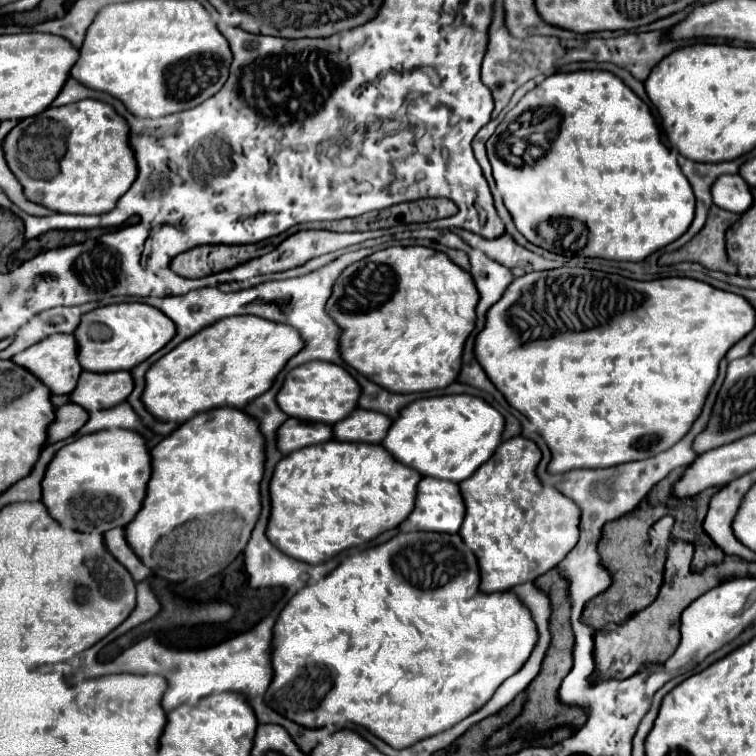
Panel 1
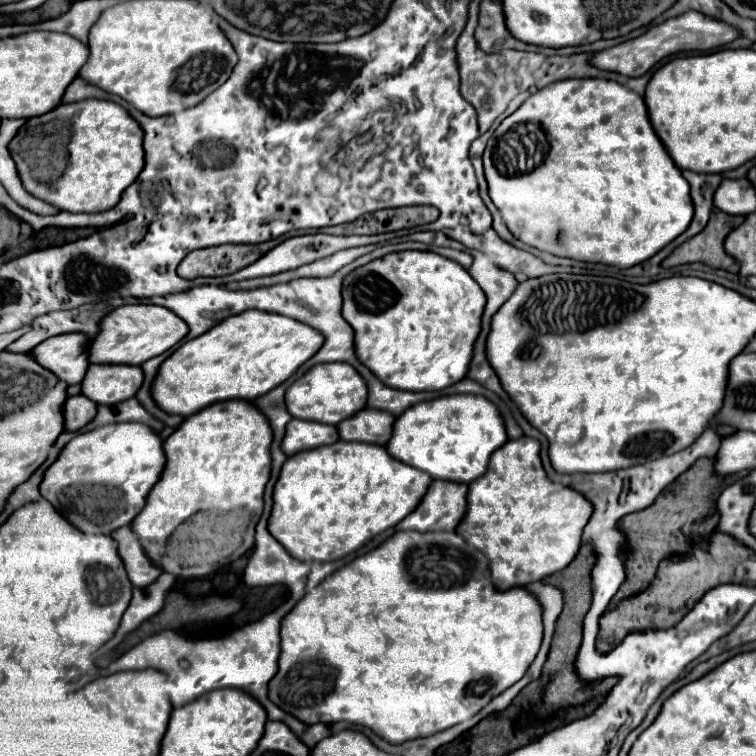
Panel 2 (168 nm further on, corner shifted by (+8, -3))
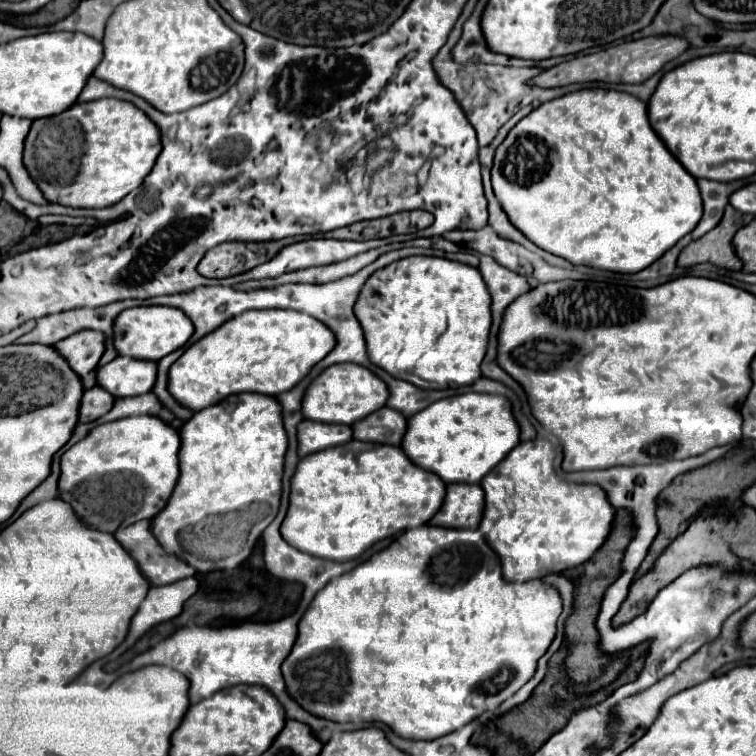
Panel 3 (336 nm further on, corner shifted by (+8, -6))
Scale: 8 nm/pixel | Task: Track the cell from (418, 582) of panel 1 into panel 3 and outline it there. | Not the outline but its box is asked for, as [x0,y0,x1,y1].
[283,526,561,739]

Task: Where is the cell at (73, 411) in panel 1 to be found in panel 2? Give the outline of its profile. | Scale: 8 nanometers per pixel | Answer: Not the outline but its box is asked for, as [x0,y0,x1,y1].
[65,396,97,432]

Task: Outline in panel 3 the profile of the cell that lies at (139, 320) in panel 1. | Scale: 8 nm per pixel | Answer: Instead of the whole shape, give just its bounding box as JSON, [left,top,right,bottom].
[113,305,193,361]

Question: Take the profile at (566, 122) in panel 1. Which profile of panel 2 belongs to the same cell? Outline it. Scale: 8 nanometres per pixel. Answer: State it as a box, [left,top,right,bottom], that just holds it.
[483,78,693,268]

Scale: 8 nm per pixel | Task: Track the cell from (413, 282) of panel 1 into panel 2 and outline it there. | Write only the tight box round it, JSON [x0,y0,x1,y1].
[343,250,485,392]

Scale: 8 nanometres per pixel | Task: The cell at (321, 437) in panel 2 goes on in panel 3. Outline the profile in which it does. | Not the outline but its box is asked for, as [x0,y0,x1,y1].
[297,419,353,457]

